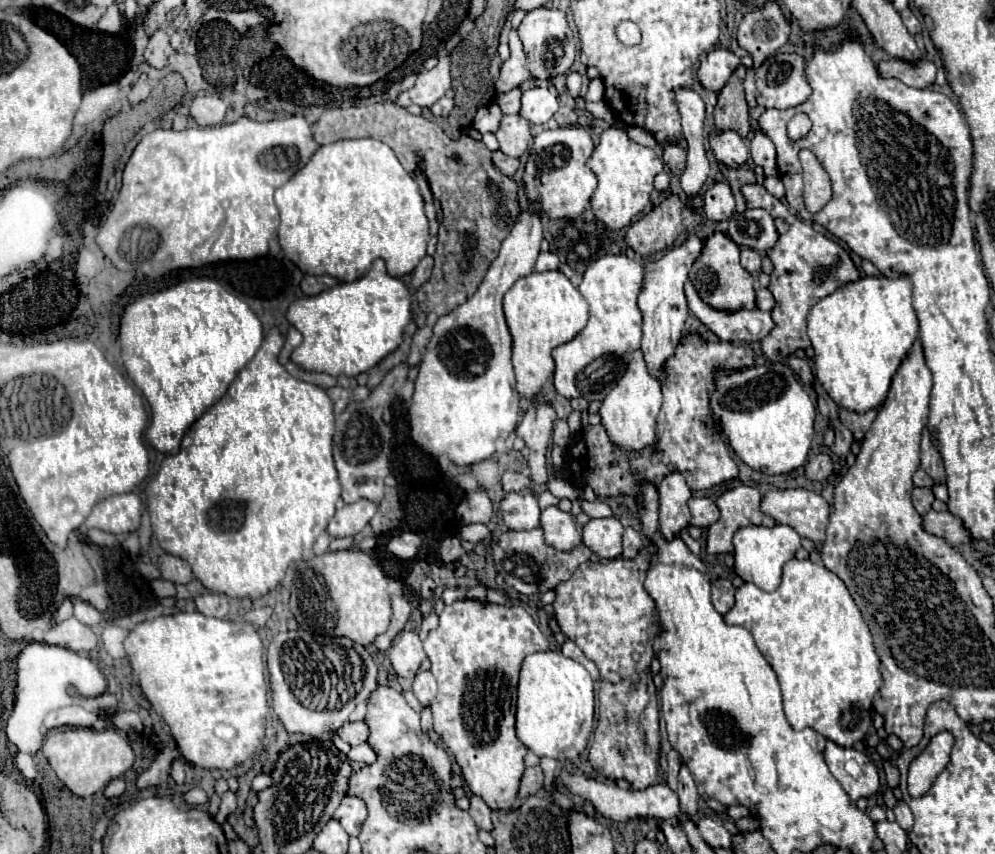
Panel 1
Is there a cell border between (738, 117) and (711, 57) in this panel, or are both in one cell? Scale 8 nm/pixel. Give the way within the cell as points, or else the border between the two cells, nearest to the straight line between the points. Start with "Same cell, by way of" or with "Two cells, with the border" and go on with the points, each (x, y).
Two cells, with the border (717, 93), (724, 88), (734, 70), (741, 64)

